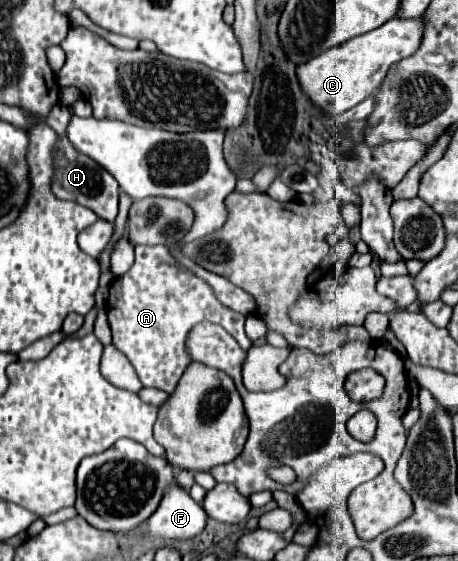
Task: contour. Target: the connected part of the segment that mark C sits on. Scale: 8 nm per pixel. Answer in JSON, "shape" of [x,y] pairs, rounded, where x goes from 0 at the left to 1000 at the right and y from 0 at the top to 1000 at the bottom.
{"shape":[[[860,30],[834,48],[782,62],[738,84],[707,91],[703,98],[677,105],[672,112],[659,112],[646,123],[655,152],[694,191],[729,205],[742,205],[764,191],[782,187],[786,180],[795,180],[799,173],[817,169],[821,159],[830,159],[847,123],[860,112],[895,102],[921,77],[921,66],[926,66],[926,30],[904,30],[904,34]]]}

